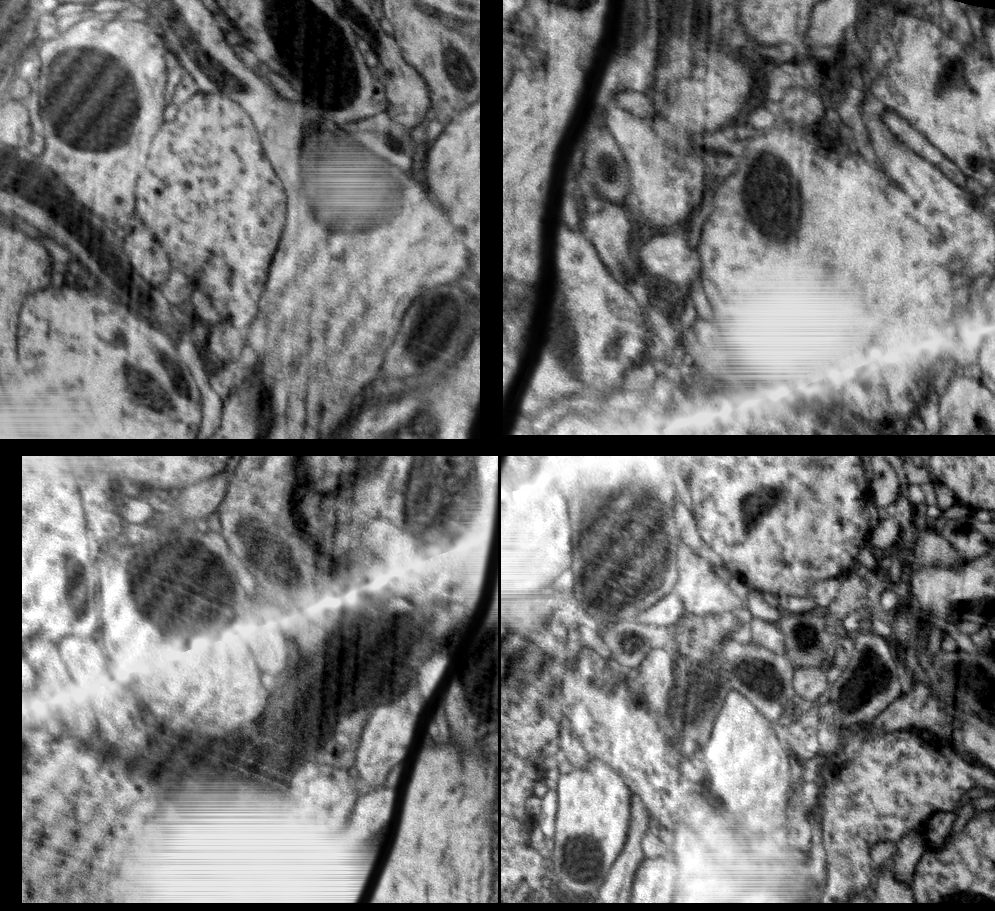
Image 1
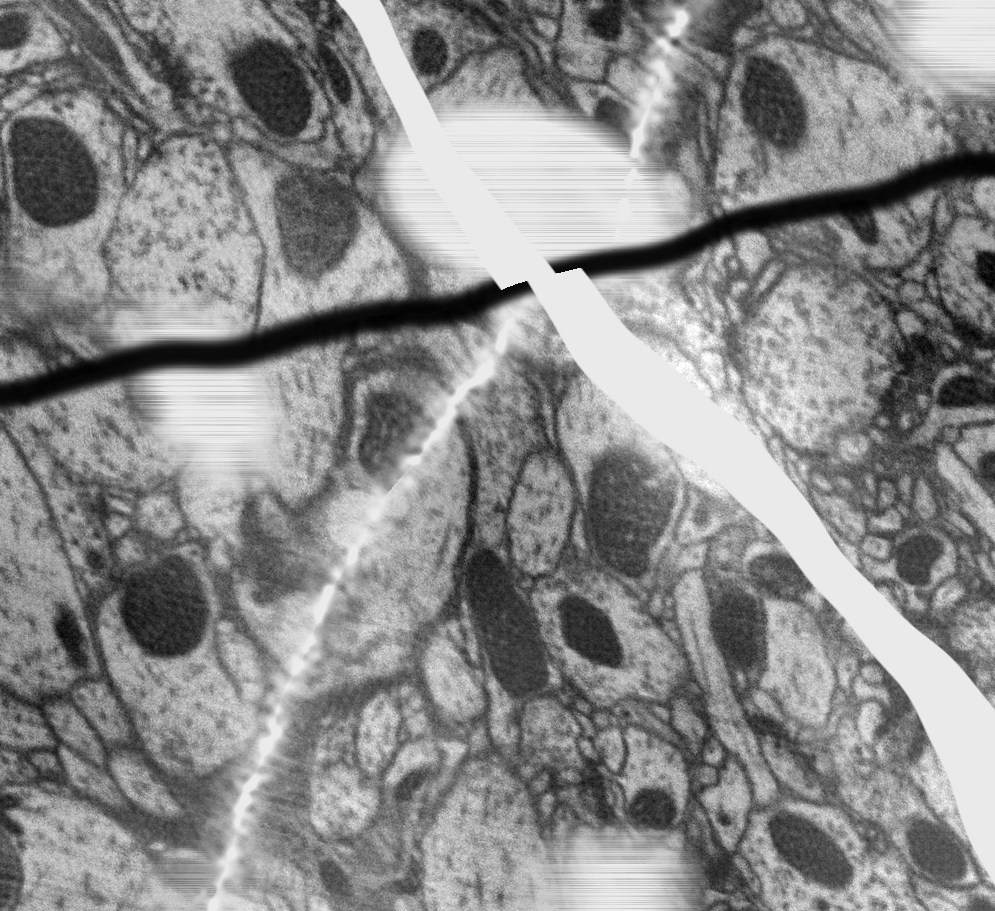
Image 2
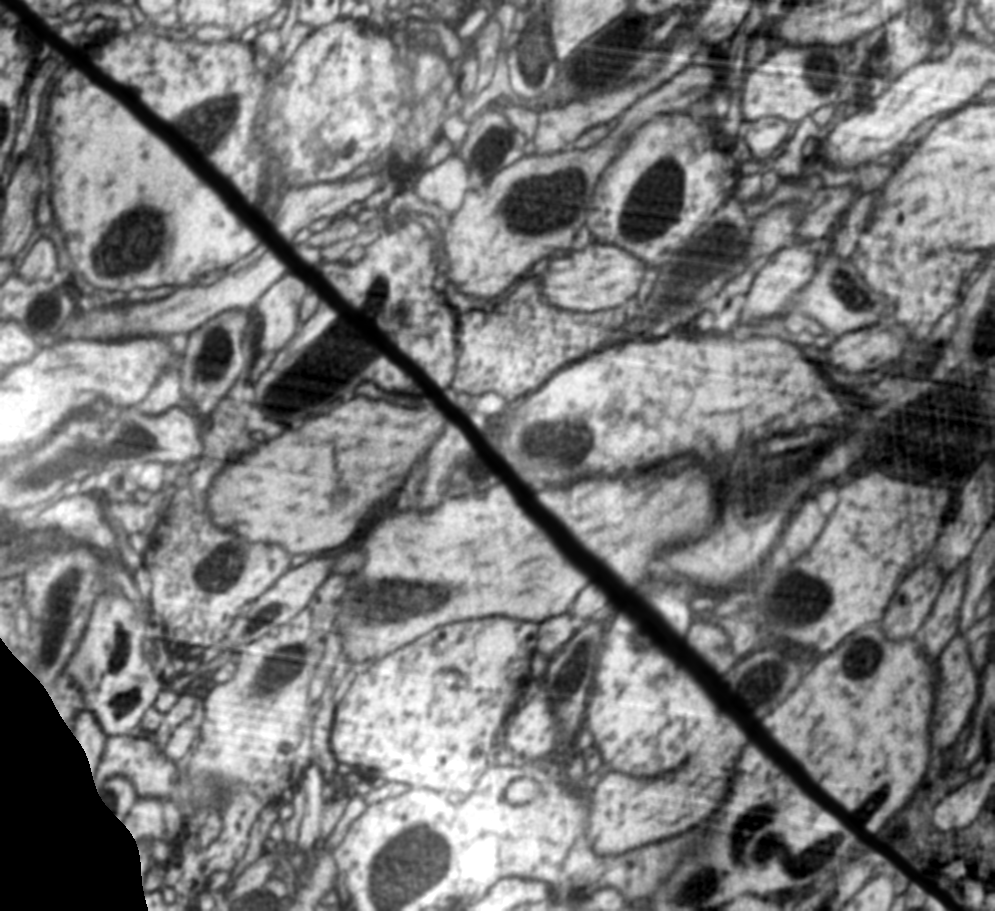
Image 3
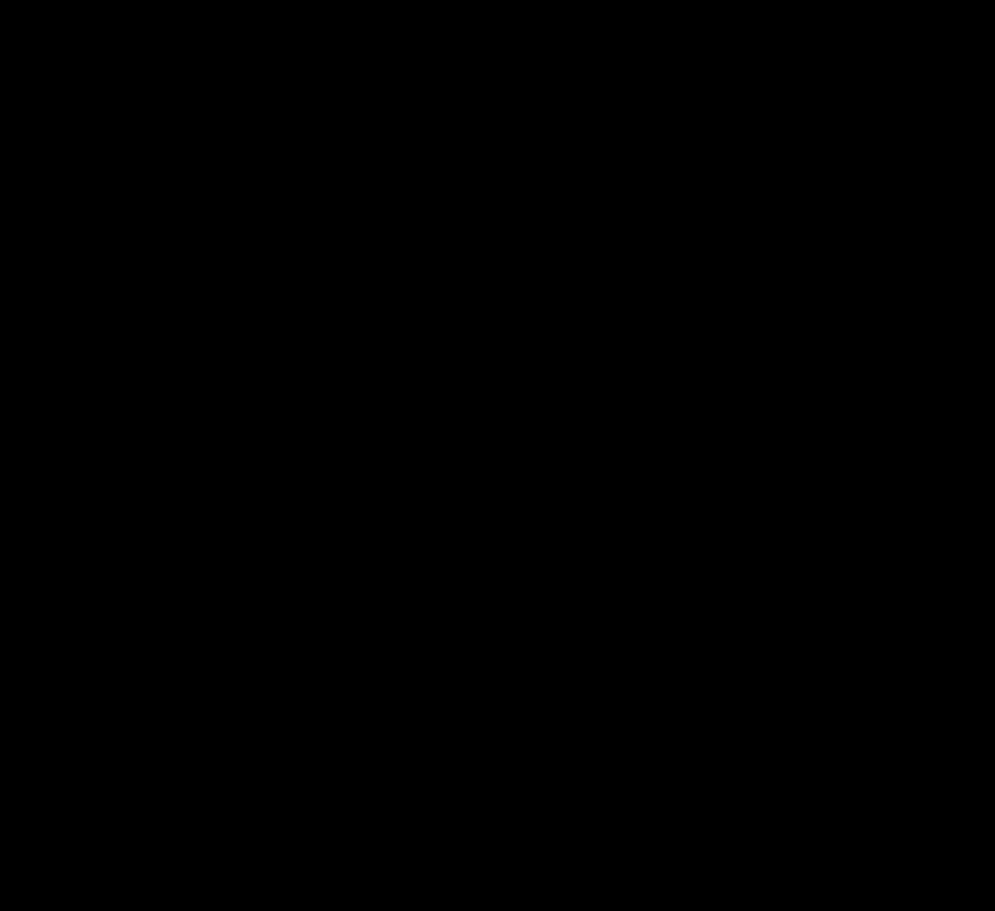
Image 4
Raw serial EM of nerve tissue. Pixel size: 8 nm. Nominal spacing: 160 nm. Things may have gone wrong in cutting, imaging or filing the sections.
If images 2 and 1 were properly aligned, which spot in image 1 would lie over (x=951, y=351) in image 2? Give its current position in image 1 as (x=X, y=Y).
(x=922, y=511)

